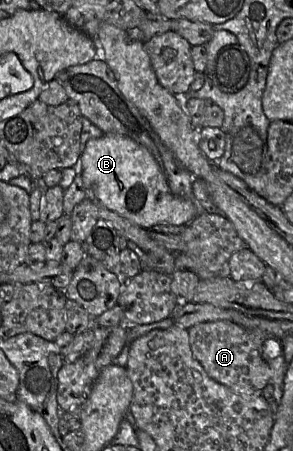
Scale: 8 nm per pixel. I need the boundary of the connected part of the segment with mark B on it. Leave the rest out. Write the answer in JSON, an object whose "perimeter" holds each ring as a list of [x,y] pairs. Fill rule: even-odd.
{"perimeter":[[[104,134],[90,139],[80,159],[87,195],[137,226],[148,229],[157,224],[187,225],[197,216],[192,201],[172,193],[164,170],[150,151],[130,137]]]}

